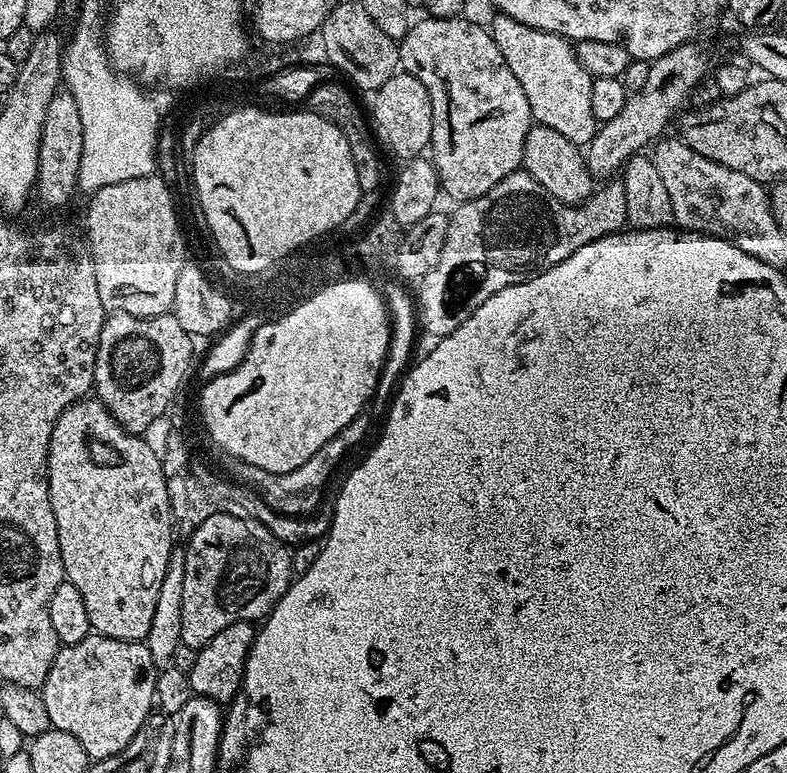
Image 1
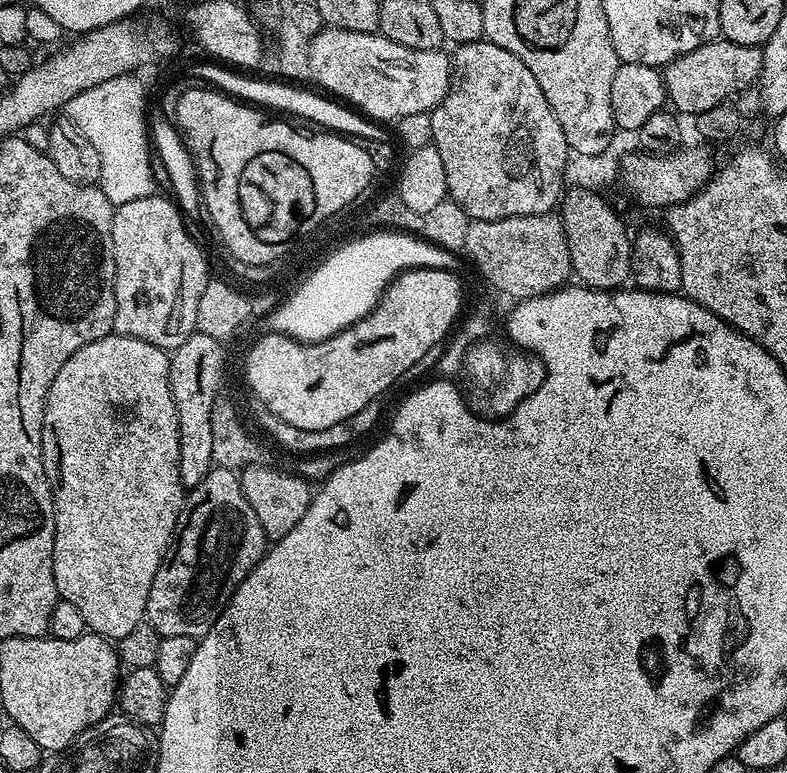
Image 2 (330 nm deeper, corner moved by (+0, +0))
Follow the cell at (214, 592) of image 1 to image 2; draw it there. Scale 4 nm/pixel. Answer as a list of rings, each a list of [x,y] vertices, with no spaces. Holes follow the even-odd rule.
[[[213,466],[206,478],[187,493],[184,511],[176,522],[176,535],[170,545],[170,551],[160,563],[154,582],[150,582],[150,594],[146,602],[144,615],[147,623],[160,637],[187,636],[202,637],[208,633],[210,626],[218,622],[222,610],[230,602],[234,590],[254,570],[254,566],[264,557],[266,537],[254,506],[246,502],[246,494],[240,485],[240,477],[232,468]]]

